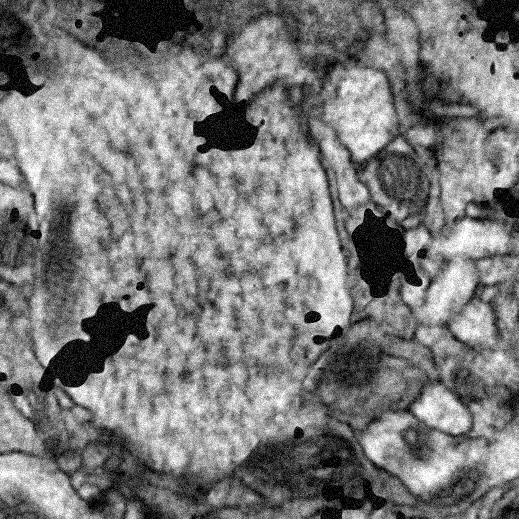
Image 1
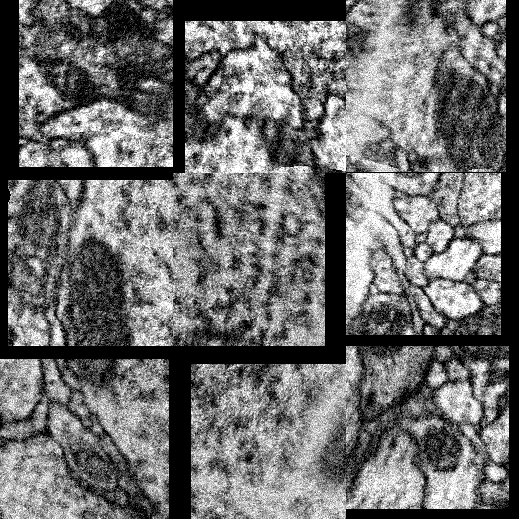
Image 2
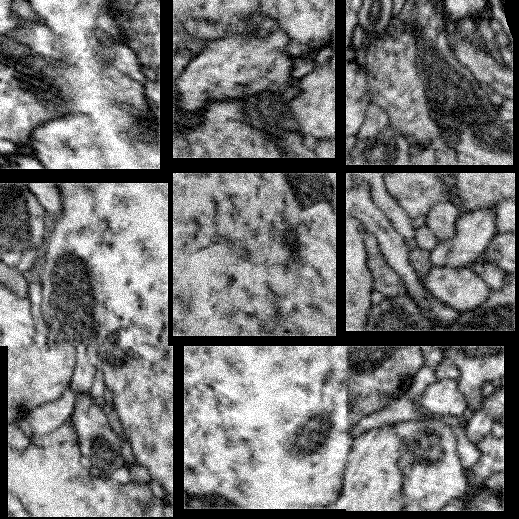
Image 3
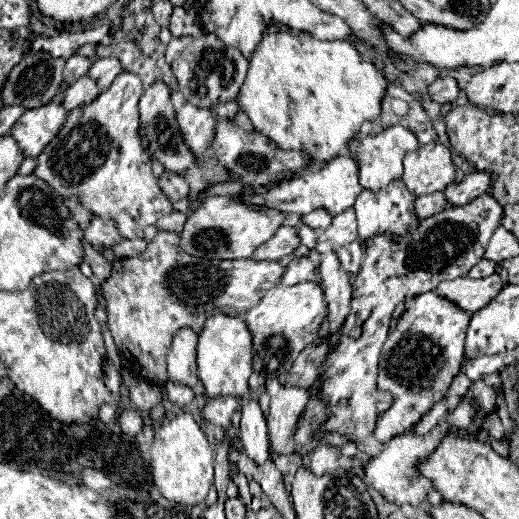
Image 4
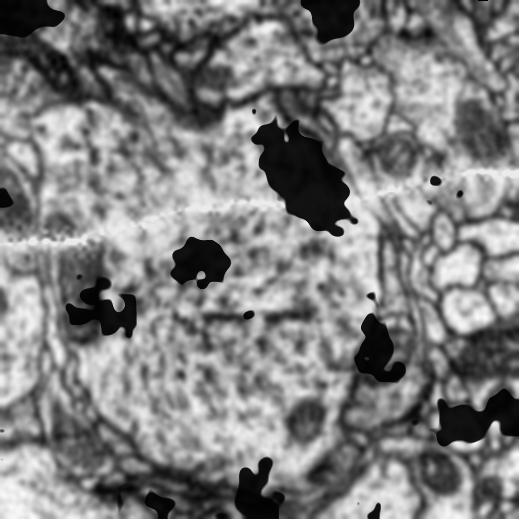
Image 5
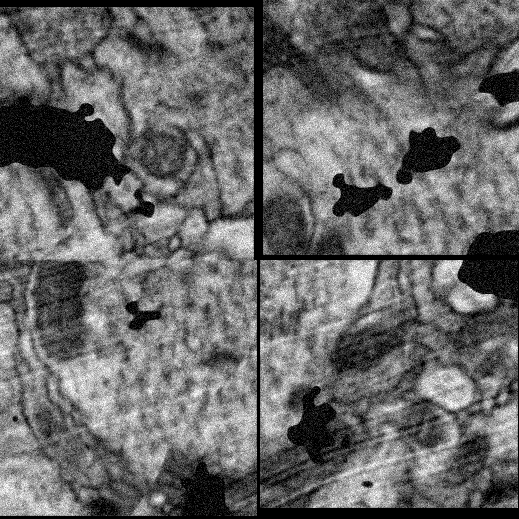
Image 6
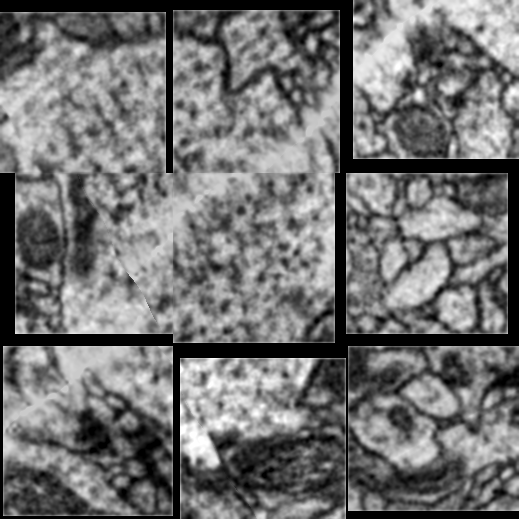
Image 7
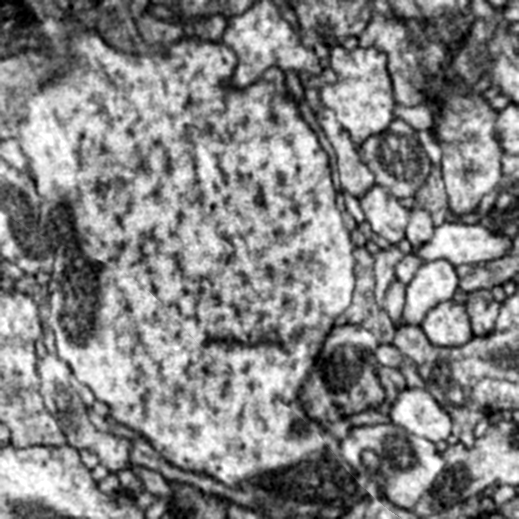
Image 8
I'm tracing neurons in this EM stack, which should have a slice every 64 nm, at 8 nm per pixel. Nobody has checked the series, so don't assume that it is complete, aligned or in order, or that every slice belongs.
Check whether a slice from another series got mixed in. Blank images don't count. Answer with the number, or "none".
4

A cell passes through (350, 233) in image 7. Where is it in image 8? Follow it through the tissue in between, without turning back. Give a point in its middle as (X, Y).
(364, 311)

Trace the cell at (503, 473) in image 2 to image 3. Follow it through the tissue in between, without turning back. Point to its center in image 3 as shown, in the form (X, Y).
(469, 455)

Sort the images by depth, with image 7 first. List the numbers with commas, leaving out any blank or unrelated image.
7, 1, 8, 6, 5, 2, 3

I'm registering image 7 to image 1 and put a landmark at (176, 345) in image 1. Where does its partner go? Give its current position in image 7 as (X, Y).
(177, 307)

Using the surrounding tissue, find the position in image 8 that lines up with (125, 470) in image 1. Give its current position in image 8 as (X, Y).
(148, 464)

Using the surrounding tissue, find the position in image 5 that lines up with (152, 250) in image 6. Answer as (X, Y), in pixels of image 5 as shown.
(407, 242)

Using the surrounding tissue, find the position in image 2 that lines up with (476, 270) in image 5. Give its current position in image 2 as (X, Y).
(467, 268)

